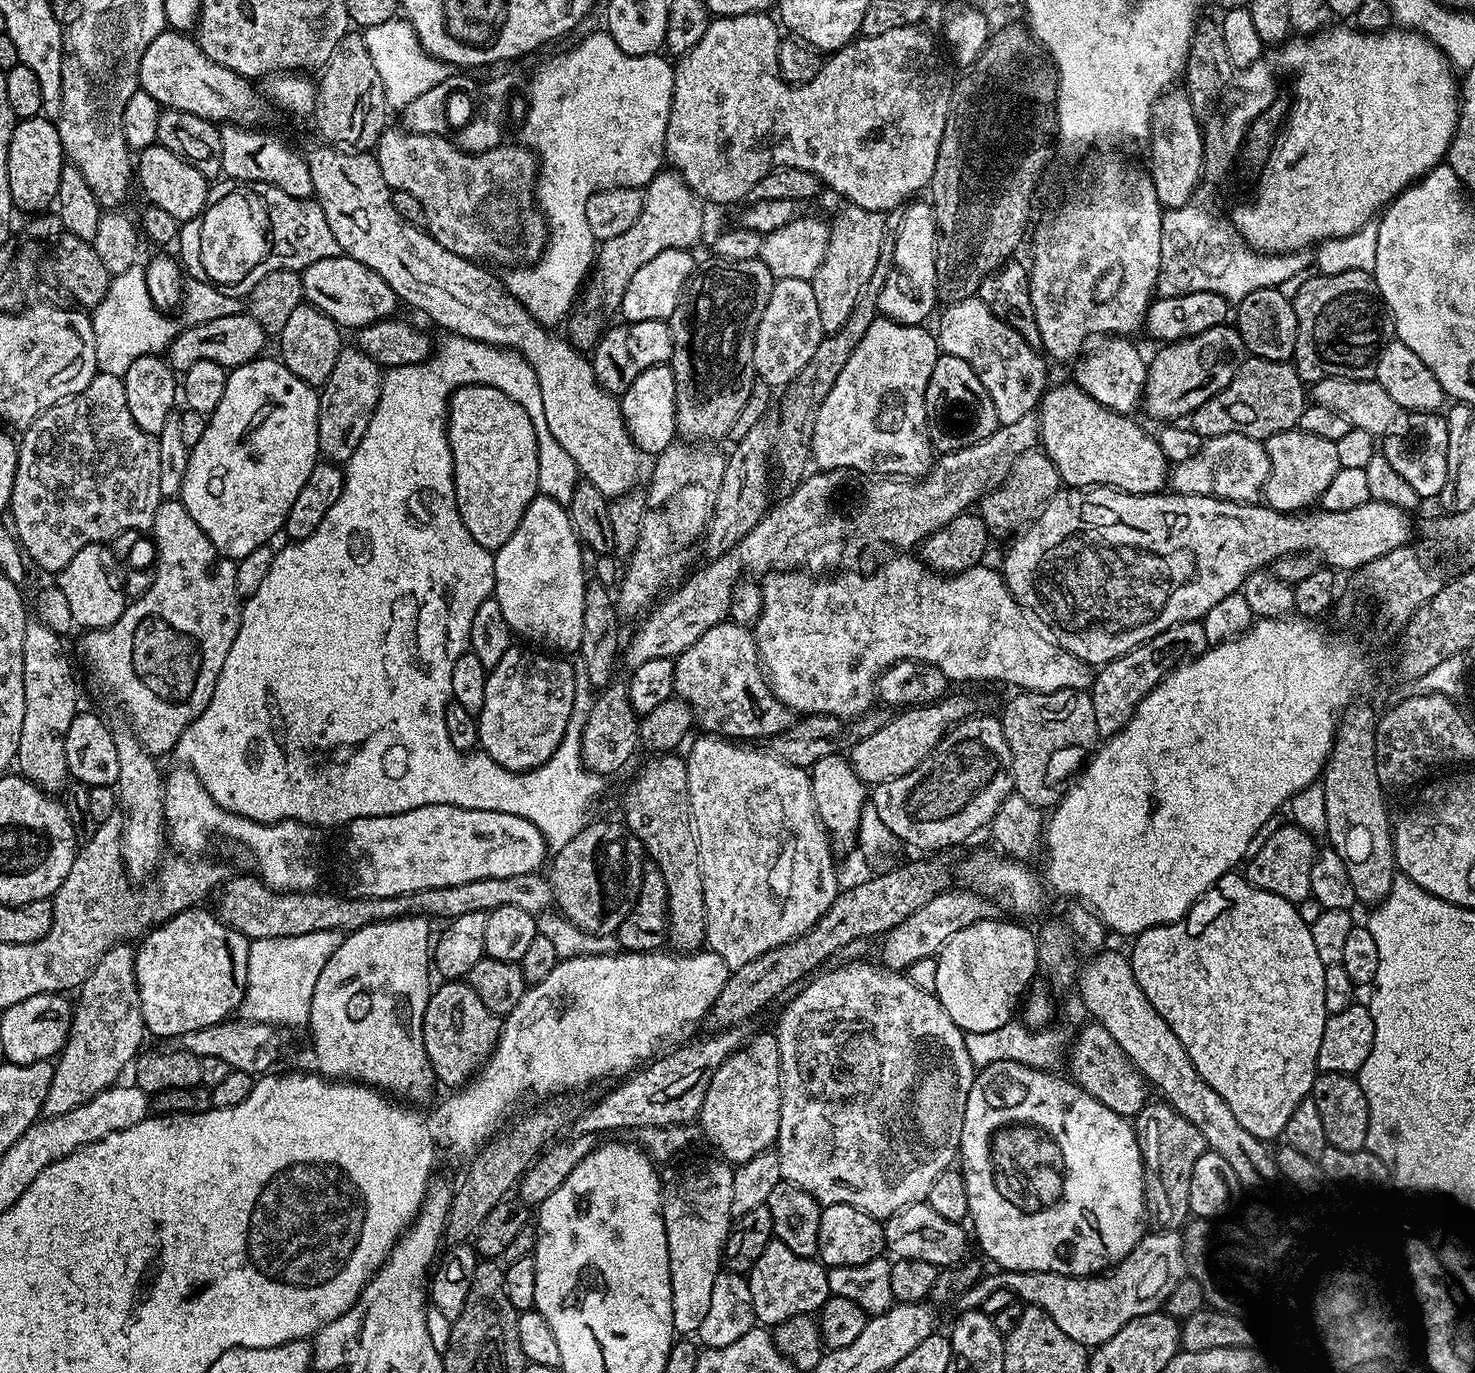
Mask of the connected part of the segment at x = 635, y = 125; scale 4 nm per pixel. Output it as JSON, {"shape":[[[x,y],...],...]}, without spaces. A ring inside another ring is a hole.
{"shape":[[[597,30],[590,35],[577,39],[577,44],[569,52],[564,52],[561,56],[556,56],[553,60],[548,60],[532,76],[532,89],[528,92],[528,129],[522,137],[523,143],[531,148],[538,157],[538,175],[536,178],[536,202],[543,212],[545,220],[548,222],[548,246],[543,256],[531,266],[516,266],[511,269],[509,276],[503,277],[503,282],[508,288],[508,293],[522,306],[539,324],[545,326],[556,326],[573,311],[578,300],[578,293],[593,267],[598,251],[598,241],[594,234],[590,232],[589,223],[586,222],[586,202],[591,195],[598,194],[599,191],[610,190],[616,187],[634,187],[643,189],[656,177],[657,172],[662,168],[662,157],[664,156],[664,143],[666,142],[666,122],[670,122],[670,106],[672,105],[672,95],[674,94],[674,74],[675,67],[668,64],[655,64],[655,59],[643,56],[631,56],[626,54],[614,42],[614,38],[609,36],[607,31]]]}

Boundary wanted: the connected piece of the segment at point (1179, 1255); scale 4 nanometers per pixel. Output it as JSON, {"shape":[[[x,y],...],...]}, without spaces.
{"shape":[[[1152,1230],[1138,1241],[1134,1250],[1130,1250],[1130,1254],[1126,1254],[1119,1264],[1103,1274],[1063,1276],[1042,1270],[1014,1270],[1013,1272],[1000,1270],[995,1273],[997,1276],[985,1275],[979,1279],[972,1288],[966,1289],[954,1304],[960,1312],[969,1312],[971,1308],[980,1308],[984,1305],[986,1298],[990,1298],[990,1294],[994,1294],[994,1290],[1010,1290],[1012,1297],[1019,1303],[1033,1308],[1041,1308],[1052,1319],[1054,1326],[1058,1326],[1058,1330],[1062,1330],[1062,1334],[1066,1334],[1066,1338],[1091,1350],[1100,1344],[1105,1344],[1110,1338],[1114,1338],[1114,1334],[1118,1334],[1118,1330],[1122,1330],[1122,1326],[1126,1326],[1132,1320],[1157,1311],[1171,1294],[1173,1285],[1179,1283],[1185,1272],[1181,1233],[1176,1230]]]}

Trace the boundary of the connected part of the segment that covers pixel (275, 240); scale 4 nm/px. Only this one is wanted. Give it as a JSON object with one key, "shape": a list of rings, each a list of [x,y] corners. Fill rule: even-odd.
{"shape":[[[244,182],[244,202],[248,206],[248,212],[250,212],[254,224],[258,226],[258,230],[262,234],[264,250],[262,250],[260,258],[256,262],[252,262],[252,266],[242,274],[242,278],[238,278],[234,282],[216,280],[206,270],[206,264],[202,258],[202,228],[204,228],[206,218],[202,213],[198,213],[193,220],[183,221],[178,237],[178,247],[180,246],[178,260],[183,271],[191,279],[206,282],[210,286],[222,290],[222,294],[244,298],[254,286],[258,286],[258,282],[262,282],[262,278],[266,278],[266,274],[270,274],[274,270],[283,268],[303,270],[322,258],[341,255],[338,238],[334,238],[334,230],[330,230],[330,222],[326,222],[326,214],[315,199],[299,200],[278,190],[278,186]]]}

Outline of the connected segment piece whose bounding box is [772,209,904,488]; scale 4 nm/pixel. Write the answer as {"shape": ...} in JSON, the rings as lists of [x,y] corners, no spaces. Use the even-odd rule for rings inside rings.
{"shape":[[[893,209],[885,215],[884,230],[882,236],[881,249],[878,250],[878,263],[874,266],[874,271],[870,274],[869,281],[863,287],[863,293],[858,296],[857,302],[854,304],[854,310],[850,312],[850,317],[846,320],[846,324],[836,332],[827,333],[825,338],[818,344],[817,350],[814,350],[814,355],[802,368],[796,379],[792,380],[782,392],[783,398],[778,402],[780,404],[780,420],[777,419],[777,434],[776,442],[773,448],[772,464],[776,469],[780,469],[780,480],[786,485],[786,488],[797,486],[804,476],[807,475],[807,464],[811,461],[811,447],[813,438],[814,422],[817,420],[817,410],[822,402],[825,401],[827,394],[830,394],[830,389],[837,381],[838,374],[842,372],[842,367],[846,366],[846,362],[850,360],[850,354],[854,352],[855,346],[862,340],[863,334],[870,328],[873,322],[879,317],[878,298],[881,297],[882,289],[886,286],[886,281],[890,276],[890,270],[893,269],[894,262],[894,247],[897,241],[896,231],[900,228],[901,222],[904,220],[904,213],[901,209]]]}

